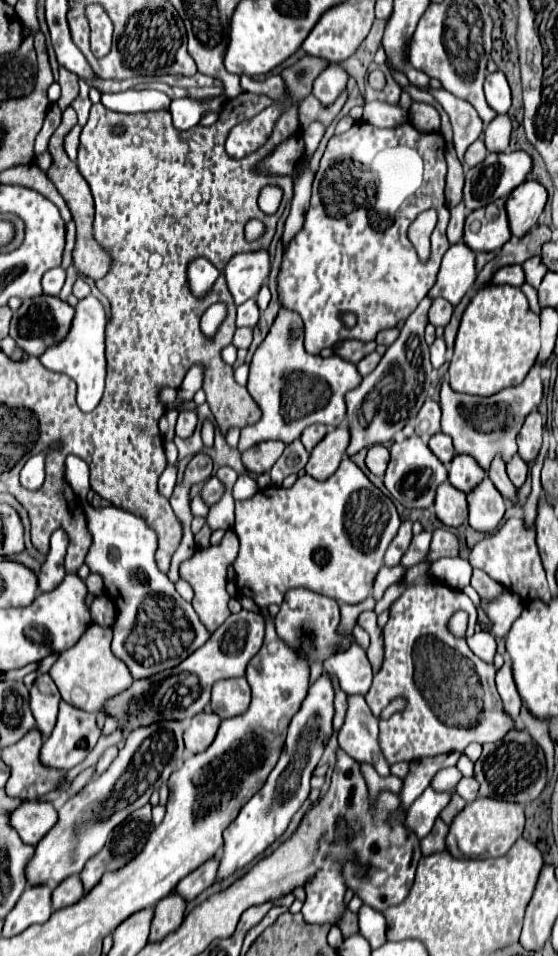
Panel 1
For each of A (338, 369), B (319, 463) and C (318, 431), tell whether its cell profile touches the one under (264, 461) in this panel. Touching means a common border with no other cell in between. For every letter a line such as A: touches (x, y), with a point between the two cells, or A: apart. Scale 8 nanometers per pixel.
A: touches (265, 441)
B: apart
C: apart

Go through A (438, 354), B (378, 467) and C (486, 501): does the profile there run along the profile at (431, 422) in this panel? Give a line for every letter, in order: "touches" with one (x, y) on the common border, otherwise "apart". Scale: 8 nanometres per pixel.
A: apart
B: apart
C: apart

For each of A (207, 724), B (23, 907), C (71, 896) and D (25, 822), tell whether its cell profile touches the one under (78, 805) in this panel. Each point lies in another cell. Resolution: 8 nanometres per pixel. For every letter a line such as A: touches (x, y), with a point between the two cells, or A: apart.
A: touches (183, 739)
B: touches (40, 885)
C: touches (65, 879)
D: touches (49, 829)

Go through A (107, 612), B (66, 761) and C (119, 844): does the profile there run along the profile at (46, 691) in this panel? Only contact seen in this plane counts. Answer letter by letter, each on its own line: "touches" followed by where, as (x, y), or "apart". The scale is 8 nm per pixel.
A: apart
B: touches (55, 720)
C: apart

